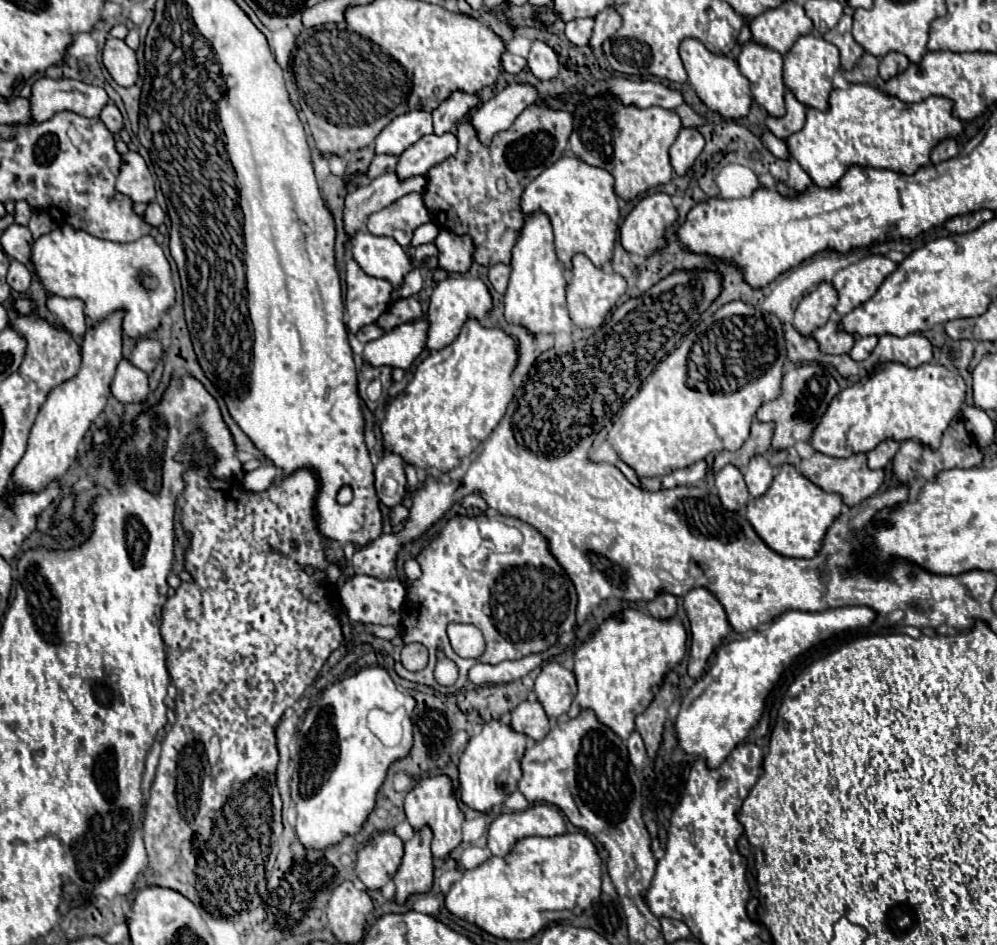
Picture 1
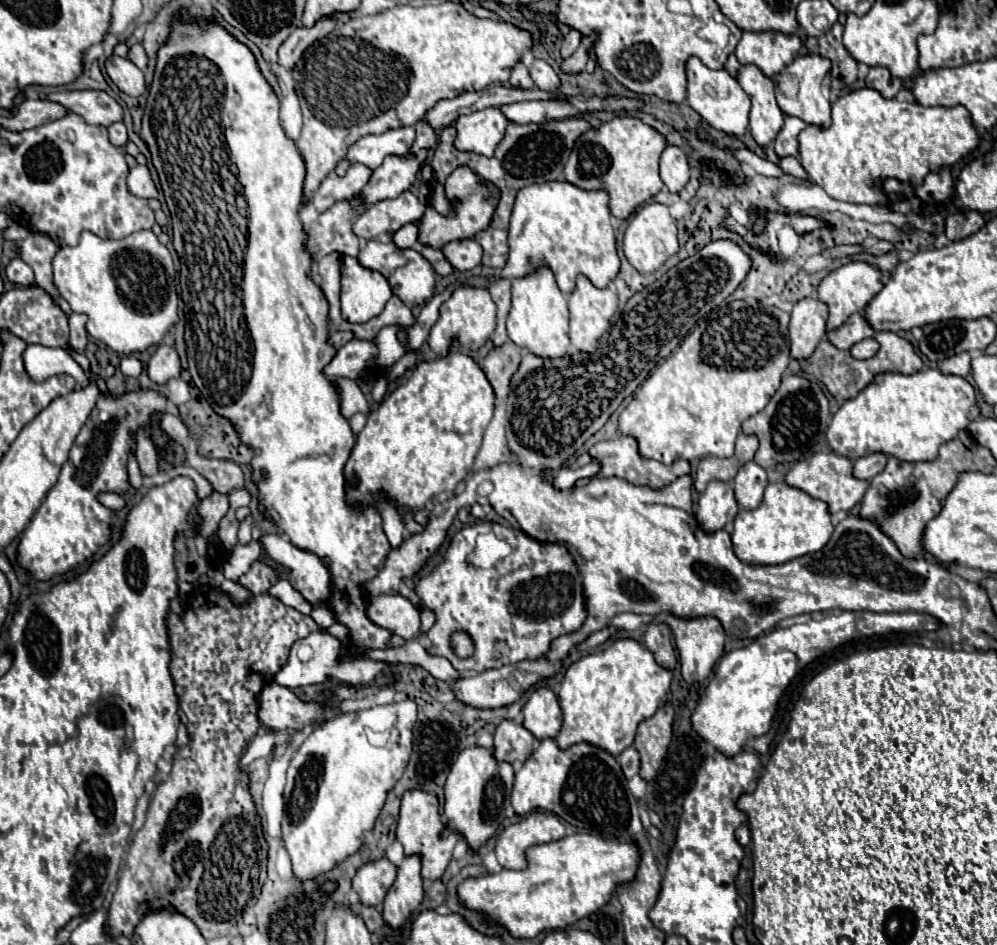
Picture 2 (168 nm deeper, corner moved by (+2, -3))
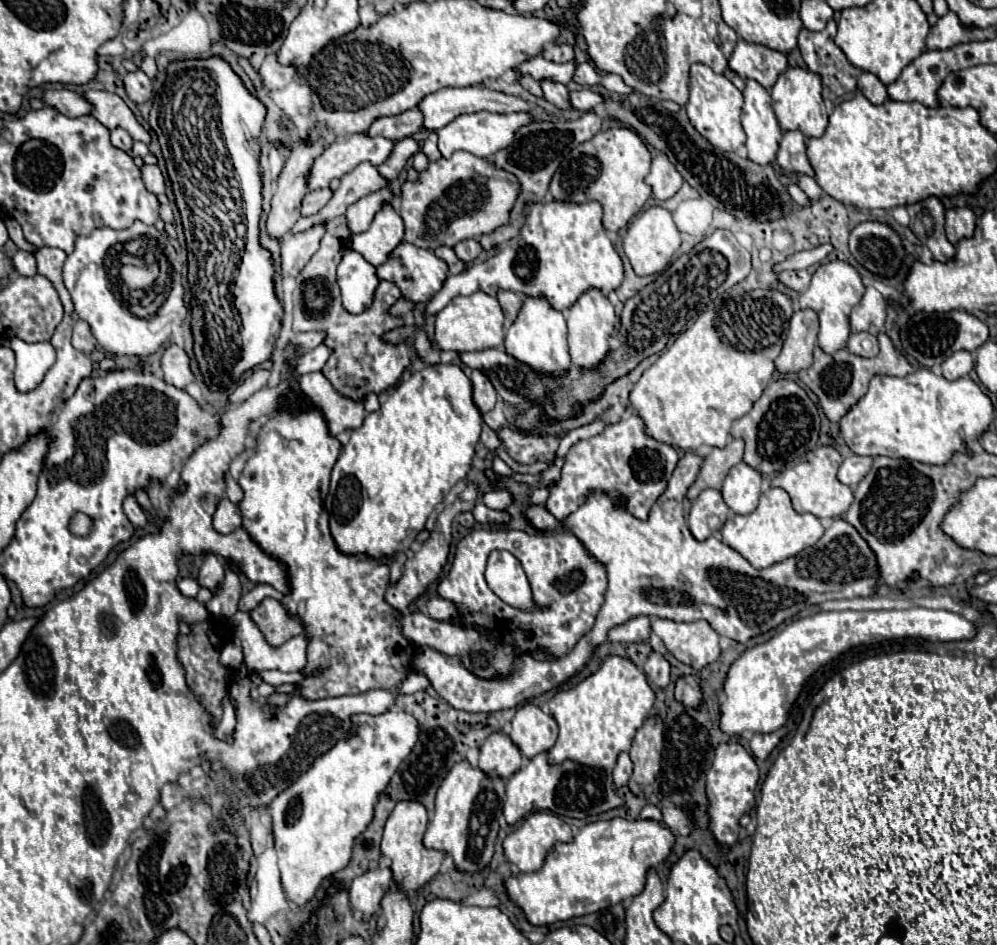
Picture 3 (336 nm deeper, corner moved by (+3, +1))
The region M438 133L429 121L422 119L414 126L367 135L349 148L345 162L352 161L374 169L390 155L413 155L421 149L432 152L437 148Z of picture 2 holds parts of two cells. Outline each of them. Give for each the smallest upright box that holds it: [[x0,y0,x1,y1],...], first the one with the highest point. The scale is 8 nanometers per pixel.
[[408,119,438,155],[345,126,415,168]]

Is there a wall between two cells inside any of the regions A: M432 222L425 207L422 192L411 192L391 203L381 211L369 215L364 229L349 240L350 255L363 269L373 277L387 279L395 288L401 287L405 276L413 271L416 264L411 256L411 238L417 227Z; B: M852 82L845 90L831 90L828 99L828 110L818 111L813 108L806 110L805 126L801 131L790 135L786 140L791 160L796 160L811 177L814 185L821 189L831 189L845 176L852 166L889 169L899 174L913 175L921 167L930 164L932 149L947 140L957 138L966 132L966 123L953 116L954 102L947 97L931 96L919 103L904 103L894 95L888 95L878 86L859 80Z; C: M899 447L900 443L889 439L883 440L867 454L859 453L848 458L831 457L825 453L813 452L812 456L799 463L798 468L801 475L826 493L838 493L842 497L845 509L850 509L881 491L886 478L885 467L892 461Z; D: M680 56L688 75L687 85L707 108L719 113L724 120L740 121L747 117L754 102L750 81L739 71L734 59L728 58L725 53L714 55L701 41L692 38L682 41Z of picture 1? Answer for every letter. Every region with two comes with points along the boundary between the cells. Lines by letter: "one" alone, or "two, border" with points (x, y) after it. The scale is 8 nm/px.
A: two, border (364, 230), (372, 234), (392, 236), (405, 249), (410, 251)
B: one
C: two, border (866, 454), (866, 463), (871, 468), (881, 468), (883, 470)
D: one

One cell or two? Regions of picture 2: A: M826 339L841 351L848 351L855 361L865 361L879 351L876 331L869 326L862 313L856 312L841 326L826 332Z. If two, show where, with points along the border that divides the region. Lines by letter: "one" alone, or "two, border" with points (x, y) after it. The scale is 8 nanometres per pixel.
A: two, border (875, 337), (861, 339), (848, 351)

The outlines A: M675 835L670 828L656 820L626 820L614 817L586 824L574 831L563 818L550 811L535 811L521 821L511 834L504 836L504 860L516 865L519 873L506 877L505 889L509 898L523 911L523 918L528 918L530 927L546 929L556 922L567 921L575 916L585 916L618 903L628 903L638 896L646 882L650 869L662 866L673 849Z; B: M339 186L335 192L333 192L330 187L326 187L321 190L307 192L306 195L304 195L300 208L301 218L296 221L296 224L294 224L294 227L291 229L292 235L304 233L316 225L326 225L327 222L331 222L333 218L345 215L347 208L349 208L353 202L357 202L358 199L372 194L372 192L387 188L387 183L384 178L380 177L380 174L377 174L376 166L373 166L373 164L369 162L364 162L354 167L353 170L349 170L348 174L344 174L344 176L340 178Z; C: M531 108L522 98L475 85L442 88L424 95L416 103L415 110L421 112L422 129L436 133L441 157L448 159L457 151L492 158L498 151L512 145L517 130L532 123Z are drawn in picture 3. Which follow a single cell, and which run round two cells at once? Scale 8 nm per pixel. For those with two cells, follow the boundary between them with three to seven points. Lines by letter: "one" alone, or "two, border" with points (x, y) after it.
A: two, border (575, 832), (571, 841), (558, 842), (547, 853), (538, 870), (519, 873)
B: two, border (333, 192), (329, 200), (319, 210), (312, 215), (301, 217)
C: two, border (528, 111), (499, 113), (480, 110), (461, 113), (435, 132)

